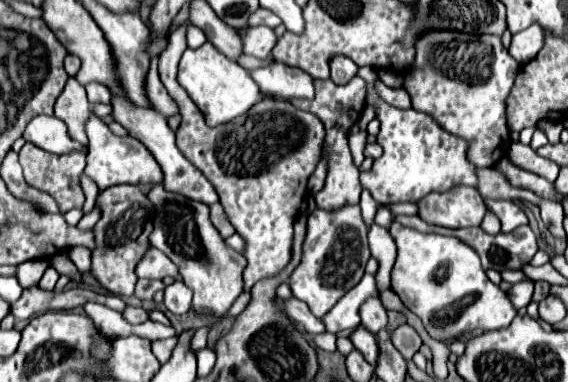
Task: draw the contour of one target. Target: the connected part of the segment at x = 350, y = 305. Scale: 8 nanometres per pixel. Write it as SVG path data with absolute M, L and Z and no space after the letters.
M364 274L364 278L322 318L326 330L338 334L346 328L360 326L360 306L372 296L380 296L376 274Z

